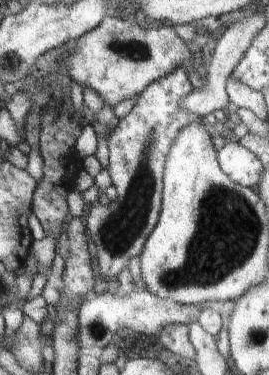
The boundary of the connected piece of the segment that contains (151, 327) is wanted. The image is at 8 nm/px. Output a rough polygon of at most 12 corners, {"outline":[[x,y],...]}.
{"outline":[[136,289],[93,293],[77,345],[104,348],[121,327],[154,339],[221,303],[183,305]]}

